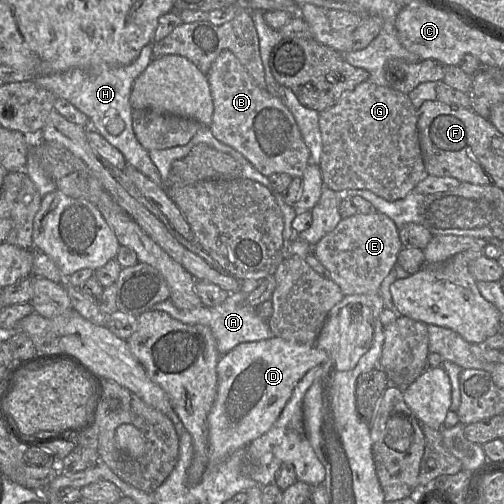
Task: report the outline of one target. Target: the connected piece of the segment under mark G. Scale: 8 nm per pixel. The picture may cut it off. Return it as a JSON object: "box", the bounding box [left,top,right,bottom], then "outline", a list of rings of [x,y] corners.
{"box":[319,80,428,202],"outline":[[[366,80],[353,90],[344,92],[334,106],[319,112],[319,127],[322,137],[319,167],[324,187],[335,192],[365,189],[394,202],[407,196],[428,175],[419,142],[417,109],[408,95],[388,86],[379,86]]]}

